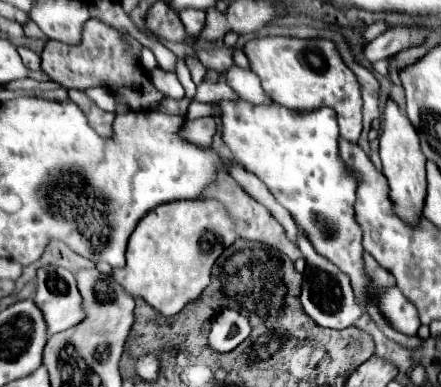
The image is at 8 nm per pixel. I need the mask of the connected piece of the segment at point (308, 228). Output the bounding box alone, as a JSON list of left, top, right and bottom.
[220,99,370,307]

